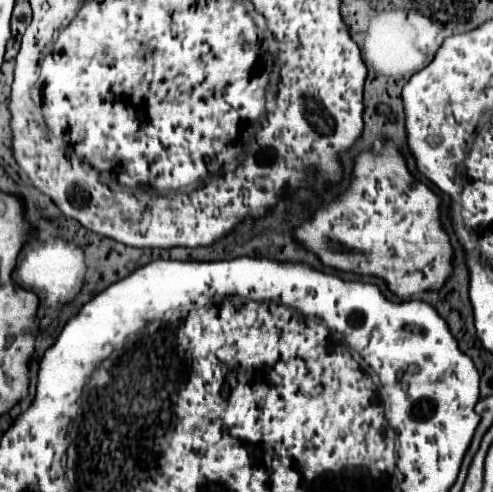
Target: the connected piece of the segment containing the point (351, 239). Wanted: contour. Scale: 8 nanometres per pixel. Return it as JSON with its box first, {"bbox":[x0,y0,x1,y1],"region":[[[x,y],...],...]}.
{"bbox":[294,142,452,298],"region":[[[384,142],[380,152],[368,150],[356,158],[352,188],[346,190],[336,202],[324,204],[306,224],[294,230],[294,236],[308,250],[316,252],[324,264],[344,272],[384,278],[398,298],[406,298],[416,296],[422,290],[442,286],[444,280],[450,276],[452,246],[448,234],[440,226],[438,208],[440,198],[426,184],[414,180],[406,168],[404,158],[396,152],[394,144]]]}

